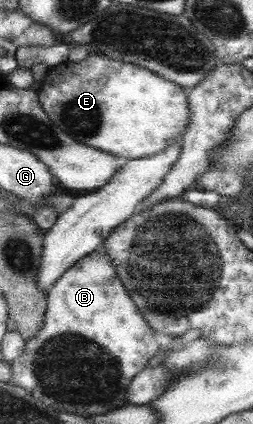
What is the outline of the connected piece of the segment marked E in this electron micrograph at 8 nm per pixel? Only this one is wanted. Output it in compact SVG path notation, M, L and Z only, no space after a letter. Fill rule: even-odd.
M89 54L77 63L67 60L58 66L47 68L37 97L55 126L85 146L114 154L114 157L122 162L147 158L163 152L175 141L181 141L190 122L188 95L181 86L156 76L154 71L147 68L104 55Z

